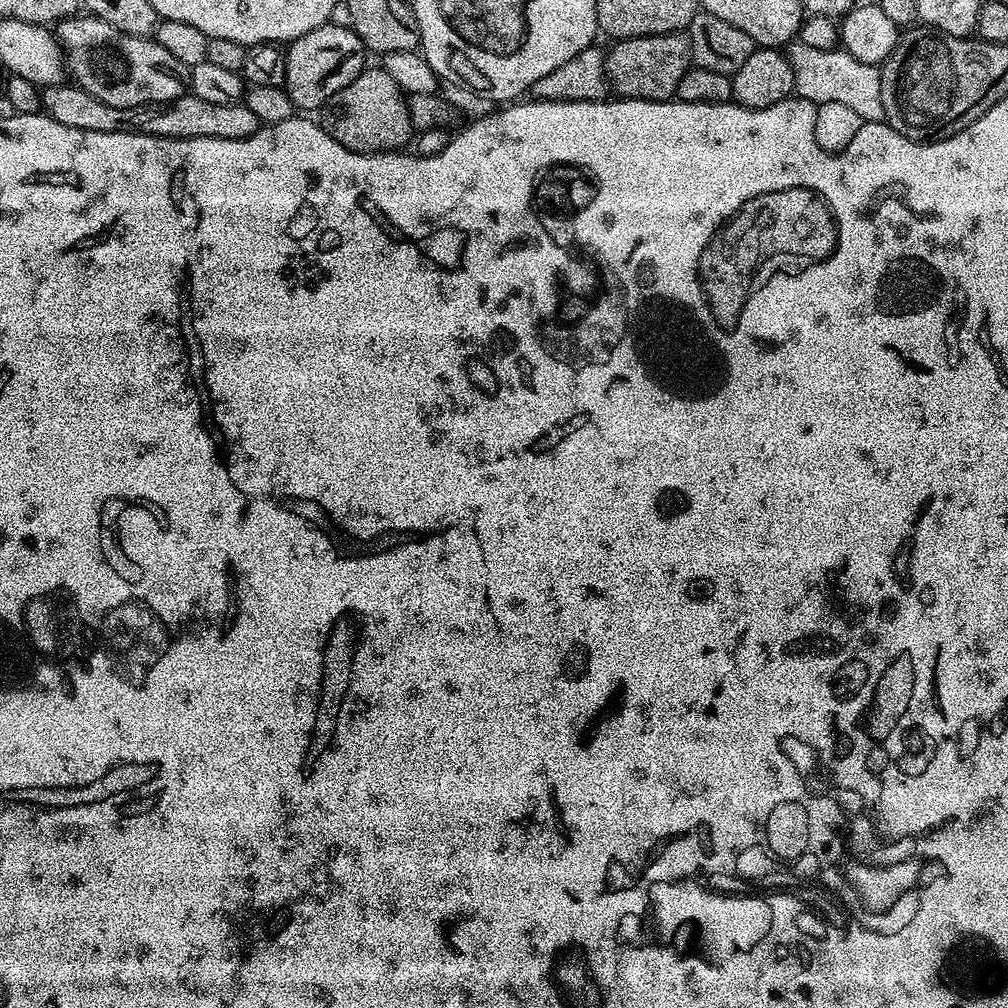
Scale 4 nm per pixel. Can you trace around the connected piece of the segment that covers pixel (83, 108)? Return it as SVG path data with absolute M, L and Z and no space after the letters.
M75 82L47 85L42 92L42 112L43 115L51 116L54 122L62 122L62 126L70 126L74 130L98 130L102 134L141 132L147 136L165 136L175 140L186 138L241 140L254 134L262 126L254 110L250 110L244 102L217 106L214 102L205 102L202 98L185 94L163 107L143 104L137 108L119 108L106 106L106 102L94 98Z

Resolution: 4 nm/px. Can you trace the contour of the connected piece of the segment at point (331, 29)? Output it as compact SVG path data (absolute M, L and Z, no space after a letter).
M326 23L310 30L310 34L302 34L302 38L291 41L287 45L286 51L286 78L284 79L284 88L297 109L316 108L323 109L327 102L342 86L350 86L359 72L363 72L366 67L366 49L364 43L358 38L358 34L351 28L343 28L334 23Z

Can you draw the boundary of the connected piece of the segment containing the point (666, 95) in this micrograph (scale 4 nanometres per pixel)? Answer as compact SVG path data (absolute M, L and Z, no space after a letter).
M667 32L666 34L654 34L653 36L639 36L638 38L630 38L629 40L618 40L611 45L612 49L607 49L604 57L604 69L608 75L608 87L617 97L626 100L670 100L673 99L678 90L678 82L682 82L682 74L686 74L689 68L693 67L692 51L690 50L690 42L684 32Z

